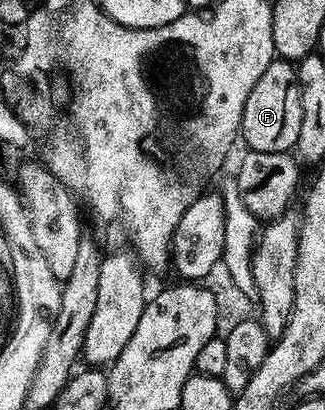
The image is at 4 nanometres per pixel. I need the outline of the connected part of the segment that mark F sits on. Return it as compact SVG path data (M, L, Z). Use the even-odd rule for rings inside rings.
M276 59L265 67L261 79L249 91L241 115L241 141L253 152L285 152L296 148L301 128L301 91L298 85L298 71L290 61Z

